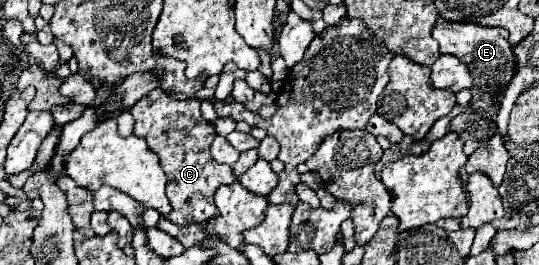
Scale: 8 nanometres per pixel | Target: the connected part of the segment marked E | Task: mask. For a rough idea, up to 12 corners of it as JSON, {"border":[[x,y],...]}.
{"border":[[446,23],[440,53],[468,65],[474,87],[494,97],[514,77],[506,29]]}

